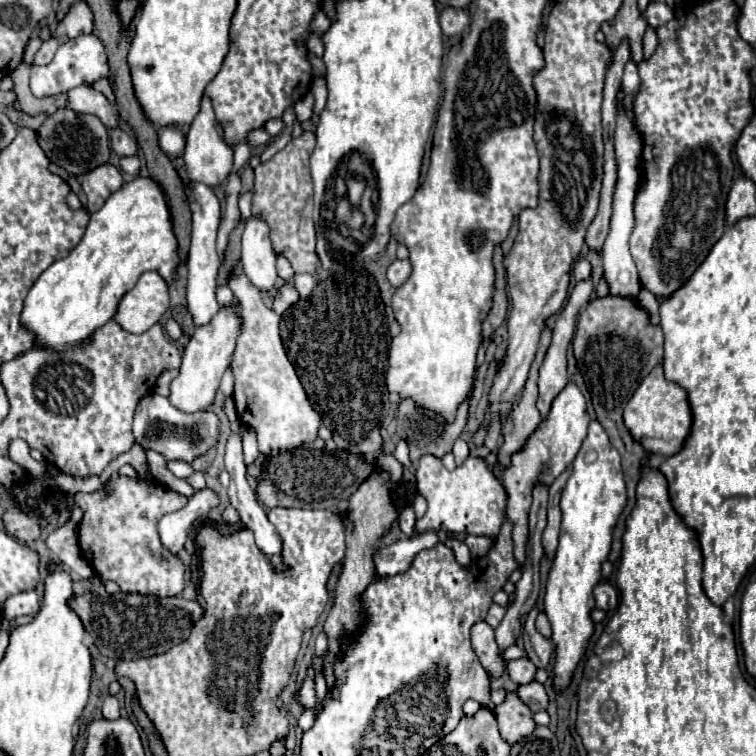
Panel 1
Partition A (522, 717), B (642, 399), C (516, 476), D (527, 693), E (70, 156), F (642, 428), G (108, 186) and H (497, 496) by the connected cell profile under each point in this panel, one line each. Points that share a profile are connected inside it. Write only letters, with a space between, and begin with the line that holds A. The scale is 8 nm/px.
A
B F
C
D
E
G
H

